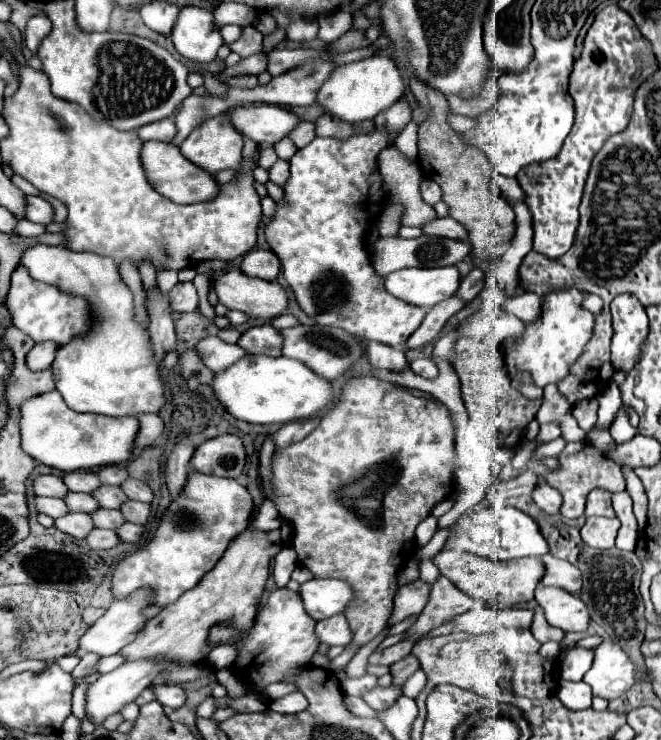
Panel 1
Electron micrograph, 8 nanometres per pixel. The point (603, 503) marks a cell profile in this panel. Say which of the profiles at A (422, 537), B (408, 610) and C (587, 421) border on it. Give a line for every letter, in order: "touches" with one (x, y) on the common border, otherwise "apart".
A: apart
B: apart
C: apart

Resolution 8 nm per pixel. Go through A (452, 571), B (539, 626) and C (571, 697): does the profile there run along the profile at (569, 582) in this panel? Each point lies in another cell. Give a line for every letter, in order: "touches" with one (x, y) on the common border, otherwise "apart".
A: touches (545, 571)
B: apart
C: apart

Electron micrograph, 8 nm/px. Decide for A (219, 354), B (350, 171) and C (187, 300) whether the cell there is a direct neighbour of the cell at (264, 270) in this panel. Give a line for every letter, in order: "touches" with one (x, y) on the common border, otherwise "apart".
A: apart
B: touches (277, 258)
C: apart

